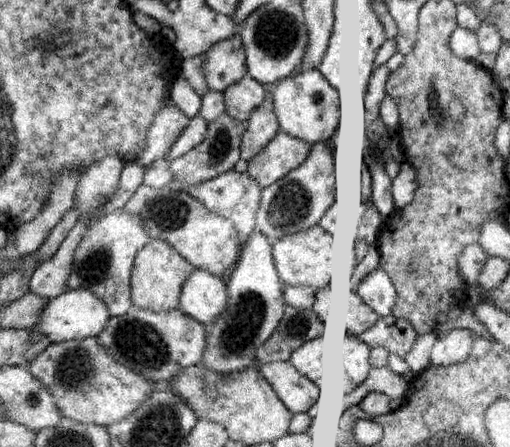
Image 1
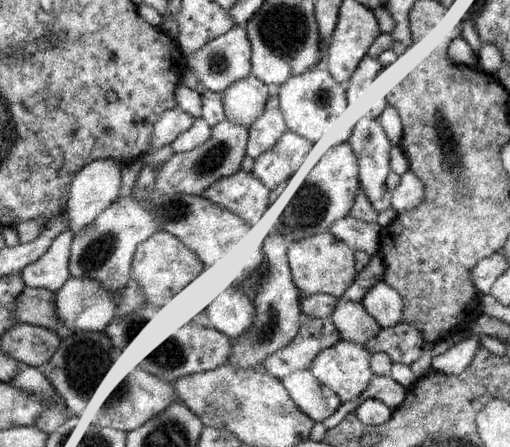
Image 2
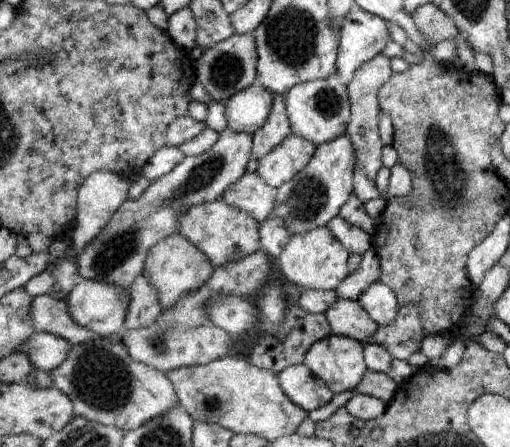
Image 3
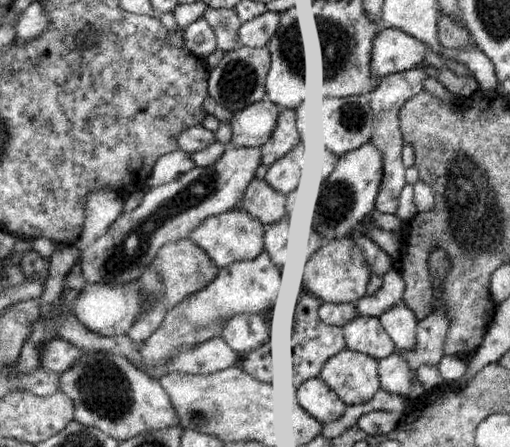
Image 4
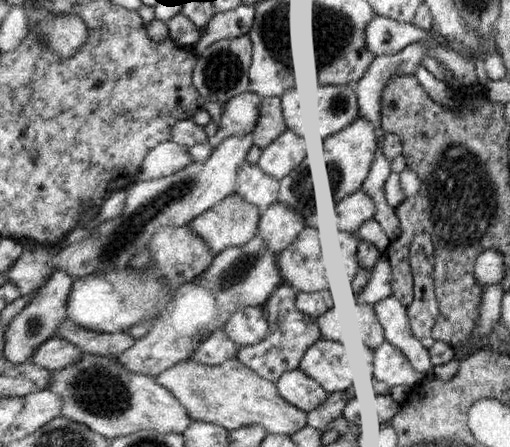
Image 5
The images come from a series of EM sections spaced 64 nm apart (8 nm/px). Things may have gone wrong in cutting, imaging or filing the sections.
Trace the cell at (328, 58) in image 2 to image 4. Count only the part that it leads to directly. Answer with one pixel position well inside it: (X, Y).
(395, 51)

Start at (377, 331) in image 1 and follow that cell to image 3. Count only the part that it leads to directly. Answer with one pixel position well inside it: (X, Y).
(403, 339)

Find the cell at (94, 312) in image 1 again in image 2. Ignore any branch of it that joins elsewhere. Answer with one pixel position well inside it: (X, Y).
(83, 305)

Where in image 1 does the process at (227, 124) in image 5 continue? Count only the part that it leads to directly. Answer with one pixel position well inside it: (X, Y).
(241, 101)

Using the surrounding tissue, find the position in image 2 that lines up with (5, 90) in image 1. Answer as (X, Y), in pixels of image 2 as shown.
(7, 84)

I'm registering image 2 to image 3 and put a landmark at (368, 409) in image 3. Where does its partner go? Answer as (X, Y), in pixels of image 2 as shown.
(377, 416)

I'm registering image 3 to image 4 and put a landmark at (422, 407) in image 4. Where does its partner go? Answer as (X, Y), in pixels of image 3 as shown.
(410, 391)

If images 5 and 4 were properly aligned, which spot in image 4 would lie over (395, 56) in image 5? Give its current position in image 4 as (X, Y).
(412, 72)

